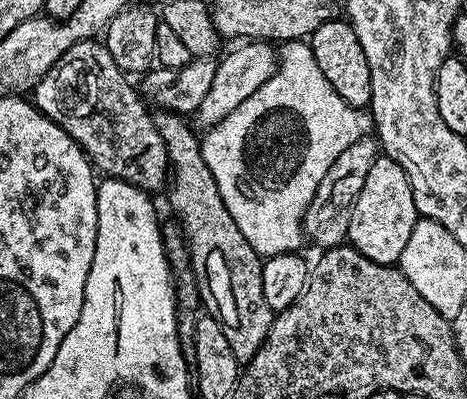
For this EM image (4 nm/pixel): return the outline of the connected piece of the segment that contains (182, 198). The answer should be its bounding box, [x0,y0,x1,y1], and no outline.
[152,110,274,365]

